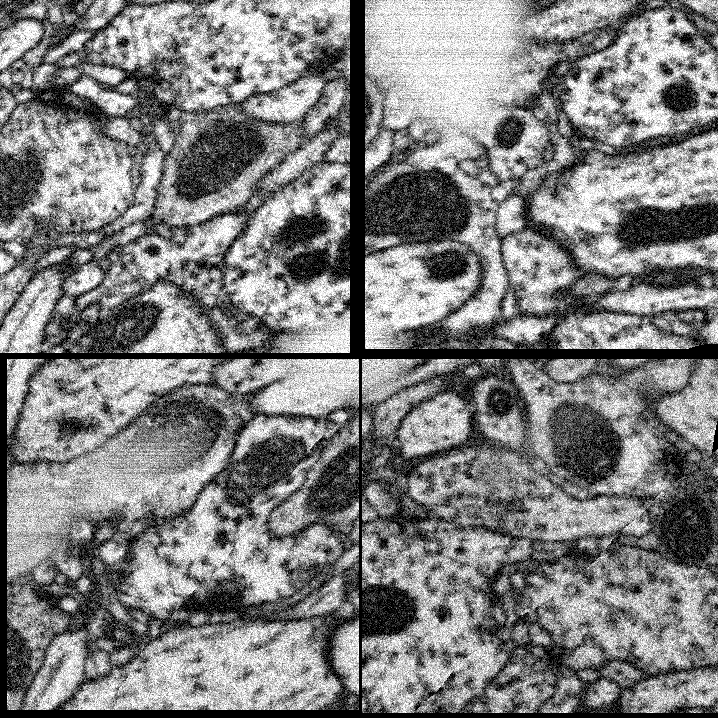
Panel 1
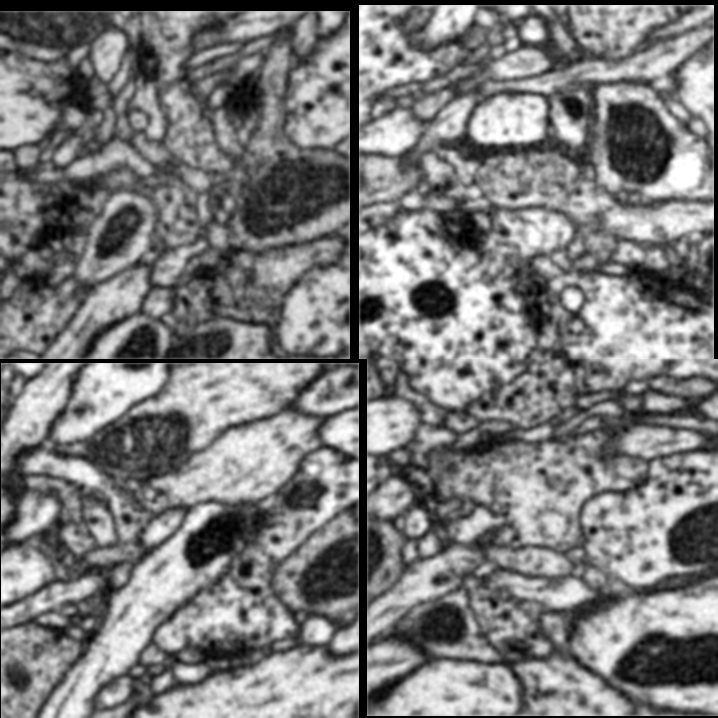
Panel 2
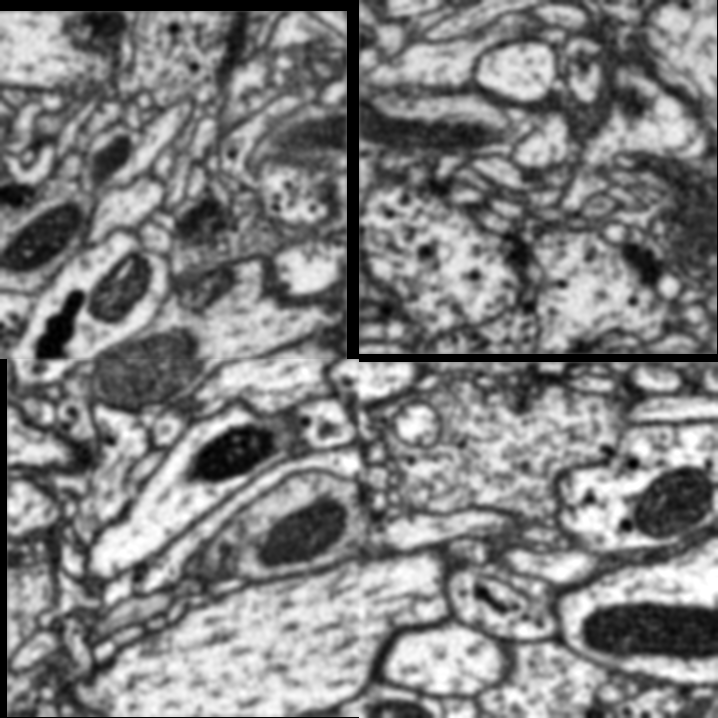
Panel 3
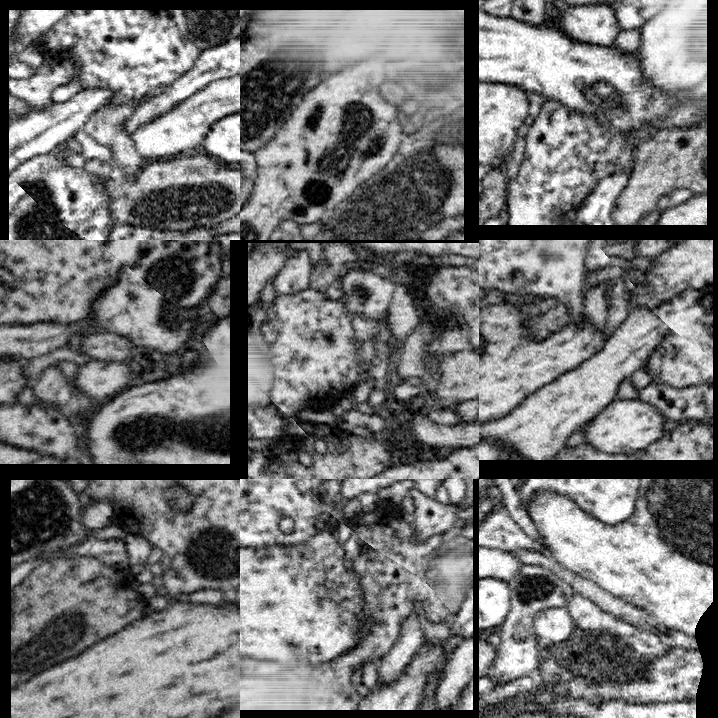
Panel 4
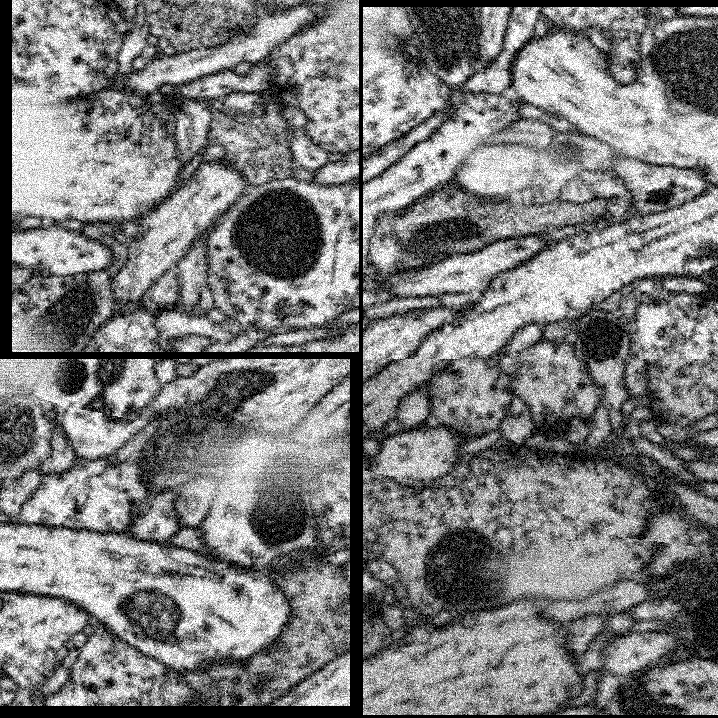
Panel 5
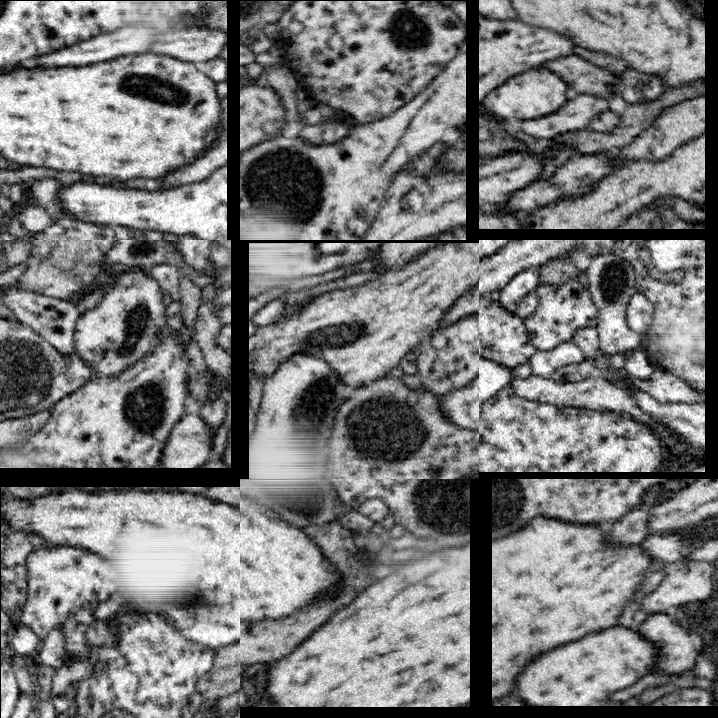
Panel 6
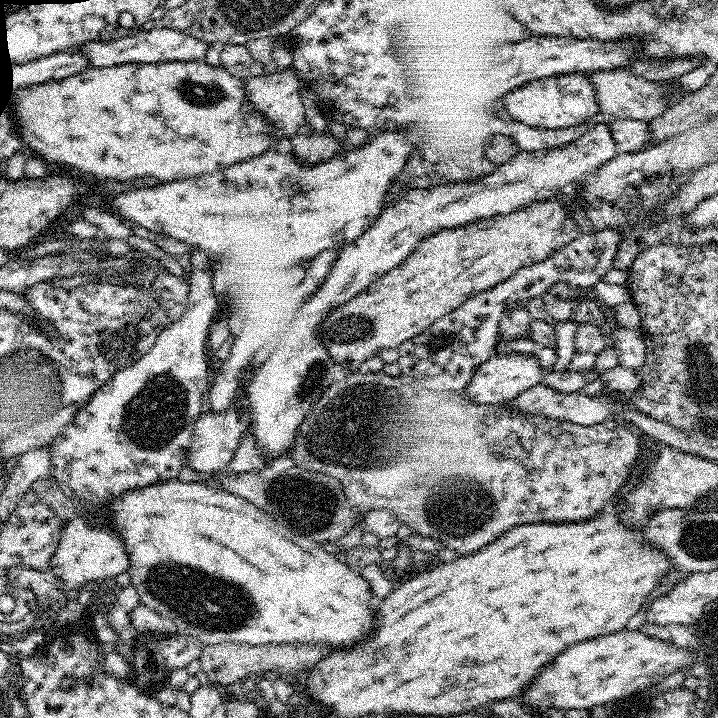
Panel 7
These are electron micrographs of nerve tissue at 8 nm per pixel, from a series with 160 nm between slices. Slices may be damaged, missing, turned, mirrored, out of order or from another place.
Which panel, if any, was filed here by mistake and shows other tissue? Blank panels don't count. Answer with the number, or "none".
none

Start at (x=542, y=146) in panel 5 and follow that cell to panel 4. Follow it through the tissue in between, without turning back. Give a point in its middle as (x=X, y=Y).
(x=184, y=128)

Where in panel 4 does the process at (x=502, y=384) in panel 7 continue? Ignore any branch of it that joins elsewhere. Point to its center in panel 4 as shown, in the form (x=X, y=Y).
(x=626, y=426)

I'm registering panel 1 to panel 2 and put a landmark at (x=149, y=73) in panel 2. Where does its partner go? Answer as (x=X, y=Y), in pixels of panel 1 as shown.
(x=75, y=41)

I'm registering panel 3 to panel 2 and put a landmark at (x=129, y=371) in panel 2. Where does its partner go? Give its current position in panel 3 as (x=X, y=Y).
(x=101, y=315)

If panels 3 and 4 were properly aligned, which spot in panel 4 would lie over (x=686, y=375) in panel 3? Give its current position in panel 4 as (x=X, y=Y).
(x=425, y=420)

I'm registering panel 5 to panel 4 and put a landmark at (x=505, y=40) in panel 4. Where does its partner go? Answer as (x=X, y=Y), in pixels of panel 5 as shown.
(x=48, y=553)

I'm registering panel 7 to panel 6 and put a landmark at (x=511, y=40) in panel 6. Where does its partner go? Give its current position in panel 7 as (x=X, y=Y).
(x=525, y=51)

